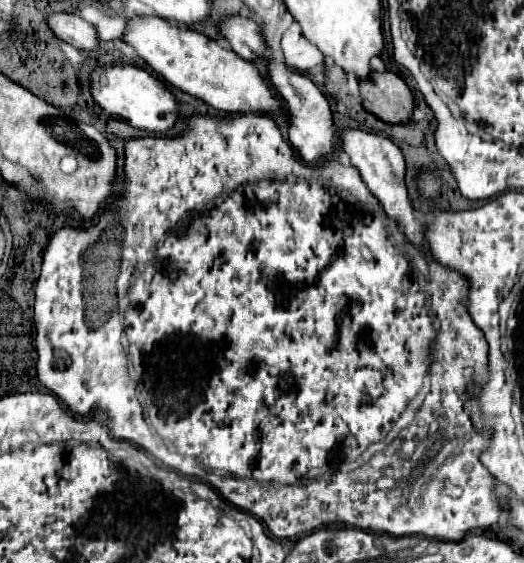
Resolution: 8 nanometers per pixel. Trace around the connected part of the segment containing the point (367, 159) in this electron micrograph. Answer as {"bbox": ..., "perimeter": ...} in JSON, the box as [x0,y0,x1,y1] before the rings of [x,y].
{"bbox":[340,128,426,246],"perimeter":[[[344,128],[342,134],[340,134],[340,146],[348,154],[350,164],[354,168],[358,168],[358,172],[360,172],[364,184],[368,186],[368,190],[384,206],[386,214],[402,226],[402,230],[404,230],[404,234],[410,242],[422,246],[426,242],[424,240],[424,228],[412,216],[412,206],[410,206],[408,192],[406,192],[406,186],[404,186],[404,156],[402,156],[400,148],[390,138],[386,138],[382,134],[364,132],[360,128]]]}

